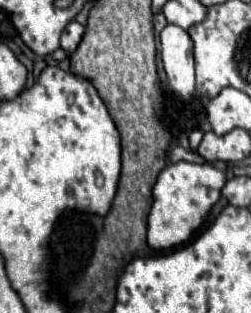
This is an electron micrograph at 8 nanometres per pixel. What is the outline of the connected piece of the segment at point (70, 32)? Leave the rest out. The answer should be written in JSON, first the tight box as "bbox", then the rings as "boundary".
{"bbox":[61,20,85,54],"boundary":[[[73,20],[73,22],[65,28],[65,32],[63,32],[63,36],[61,36],[61,48],[63,48],[67,54],[75,52],[77,46],[79,46],[79,42],[81,42],[81,38],[83,38],[83,32],[85,32],[85,28],[83,28],[79,22]]]}

